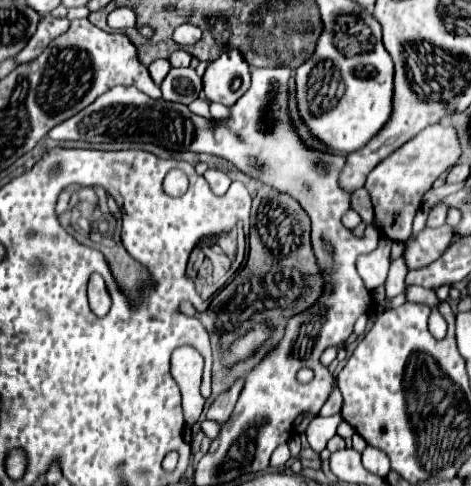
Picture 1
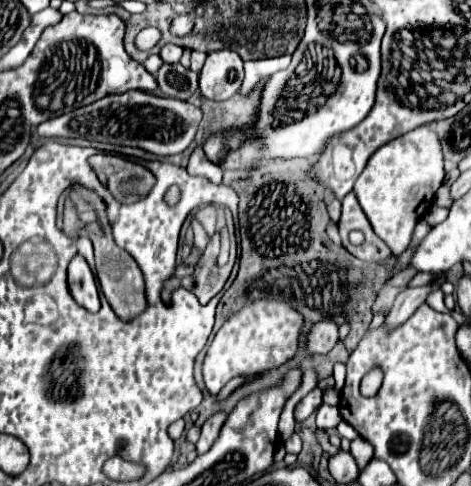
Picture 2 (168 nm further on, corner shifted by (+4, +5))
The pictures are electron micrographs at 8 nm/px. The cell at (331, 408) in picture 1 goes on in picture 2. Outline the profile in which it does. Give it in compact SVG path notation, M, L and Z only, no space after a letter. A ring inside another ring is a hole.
M323 403L317 409L317 427L321 427L321 429L333 429L339 421L341 421L341 415L339 415L337 407L329 407L329 405Z

